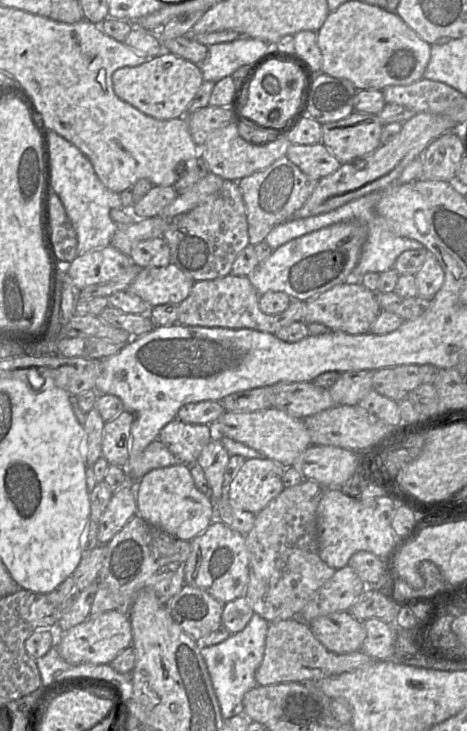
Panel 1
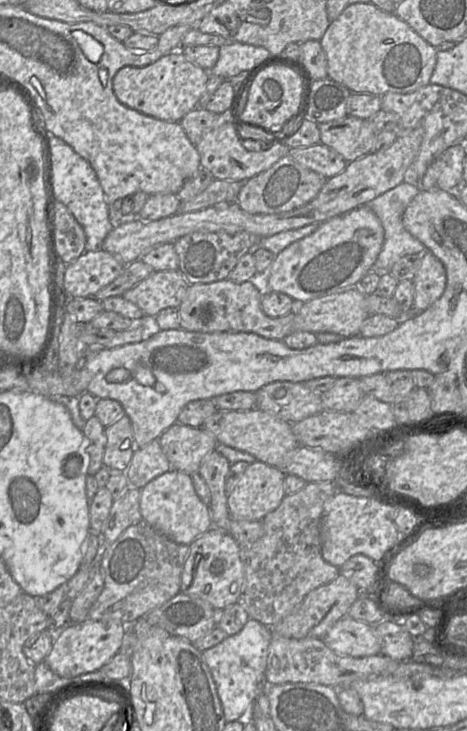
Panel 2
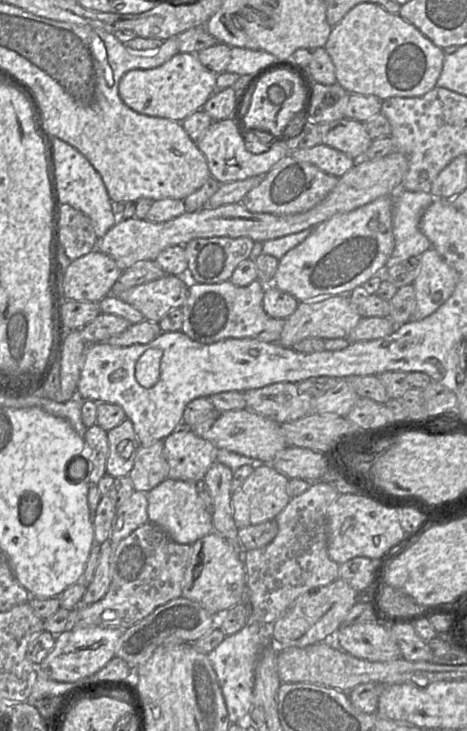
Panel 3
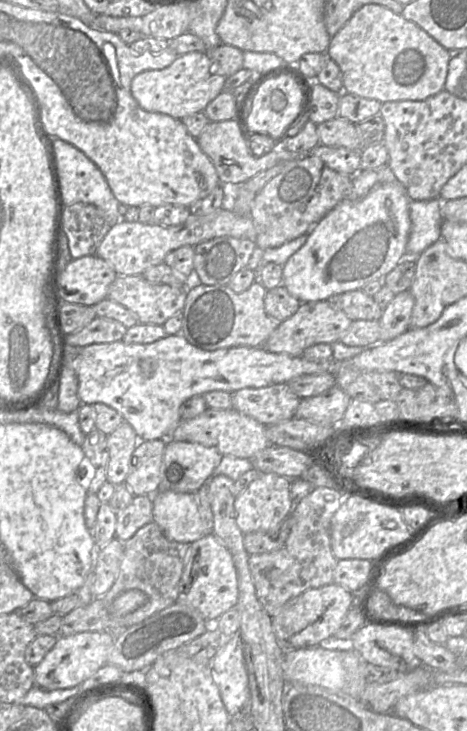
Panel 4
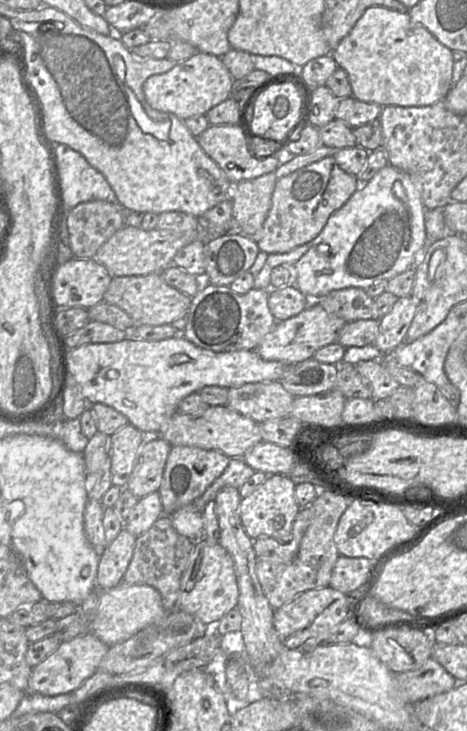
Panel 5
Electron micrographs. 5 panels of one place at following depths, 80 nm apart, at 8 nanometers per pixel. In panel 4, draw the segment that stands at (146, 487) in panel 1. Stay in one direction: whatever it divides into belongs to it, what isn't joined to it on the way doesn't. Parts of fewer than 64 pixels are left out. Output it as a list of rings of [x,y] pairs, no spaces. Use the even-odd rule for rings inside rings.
[[[174,491],[157,492],[153,497],[153,522],[157,523],[166,537],[180,543],[193,543],[212,533],[200,515],[197,492],[180,493]]]

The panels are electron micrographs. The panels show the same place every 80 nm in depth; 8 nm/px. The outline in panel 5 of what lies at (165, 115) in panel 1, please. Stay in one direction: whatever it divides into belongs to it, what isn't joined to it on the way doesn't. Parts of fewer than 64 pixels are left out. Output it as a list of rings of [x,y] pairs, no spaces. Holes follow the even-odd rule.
[[[198,51],[189,59],[177,63],[168,72],[150,76],[143,84],[143,91],[147,103],[153,109],[186,120],[206,115],[211,108],[231,97],[235,90],[234,82],[221,57]]]

